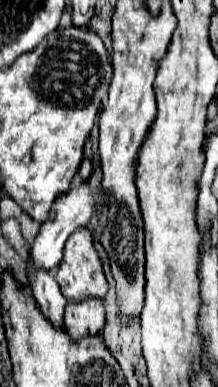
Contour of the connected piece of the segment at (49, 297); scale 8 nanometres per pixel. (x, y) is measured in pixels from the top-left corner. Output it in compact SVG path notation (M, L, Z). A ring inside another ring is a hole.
M38 270L38 272L30 274L30 282L32 282L32 294L34 294L36 304L42 310L44 318L52 326L60 326L62 318L64 318L66 298L62 296L60 286L54 280L54 276L44 270Z

